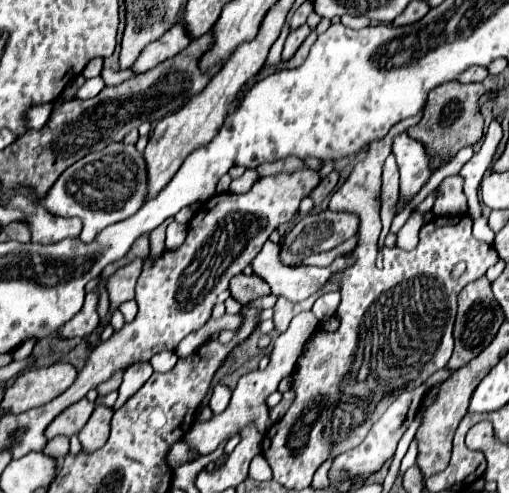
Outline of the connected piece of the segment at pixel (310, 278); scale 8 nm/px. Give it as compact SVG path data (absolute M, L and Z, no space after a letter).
M268 241L264 245L264 249L258 253L258 257L252 261L252 271L254 275L258 275L260 279L264 279L270 289L272 289L272 295L280 295L280 297L286 297L290 301L302 301L306 297L310 297L312 293L316 293L334 273L340 273L344 269L348 269L348 265L352 265L352 257L336 257L332 261L332 265L328 267L318 266L300 266L297 268L286 267L282 261L280 261L280 255L278 255L278 245Z

